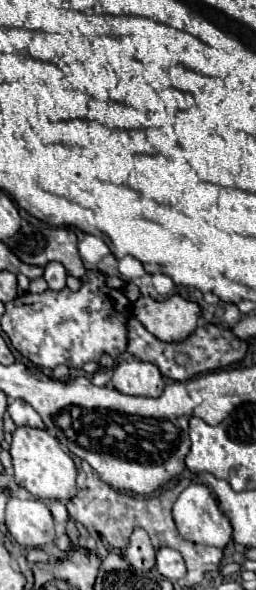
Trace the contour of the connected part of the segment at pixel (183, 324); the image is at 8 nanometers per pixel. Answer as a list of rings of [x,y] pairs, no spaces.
[[[142,295],[132,303],[132,315],[158,339],[178,341],[190,335],[200,319],[200,307],[186,301],[182,295],[172,295],[166,301],[154,301]]]

